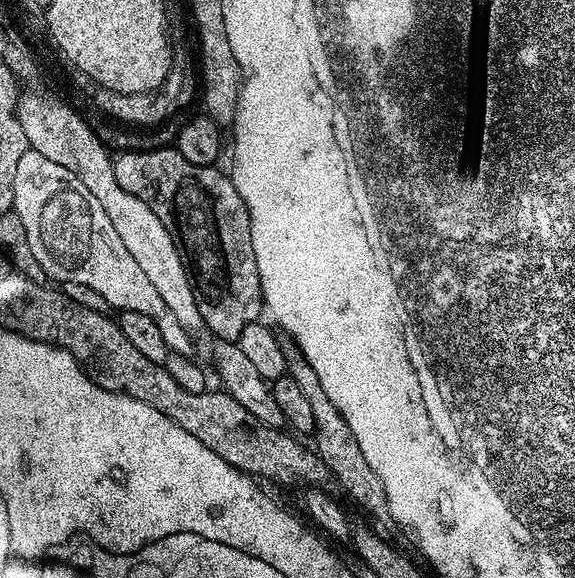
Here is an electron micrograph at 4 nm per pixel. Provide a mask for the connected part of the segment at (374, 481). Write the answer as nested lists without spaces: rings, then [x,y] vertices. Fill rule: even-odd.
[[[281,339],[280,346],[284,355],[287,375],[292,376],[294,382],[298,382],[300,389],[306,393],[306,399],[310,401],[310,410],[314,410],[314,426],[316,427],[314,451],[316,455],[332,471],[332,480],[340,483],[341,490],[364,511],[369,512],[377,520],[377,522],[375,521],[377,525],[391,525],[393,518],[386,498],[386,486],[382,482],[382,478],[378,478],[378,474],[372,469],[370,462],[366,462],[366,454],[362,454],[362,446],[358,446],[346,418],[342,418],[340,411],[334,406],[334,402],[330,402],[330,398],[326,398],[326,390],[322,390],[322,382],[318,382],[318,374],[314,374],[314,370],[306,362],[295,339]]]

